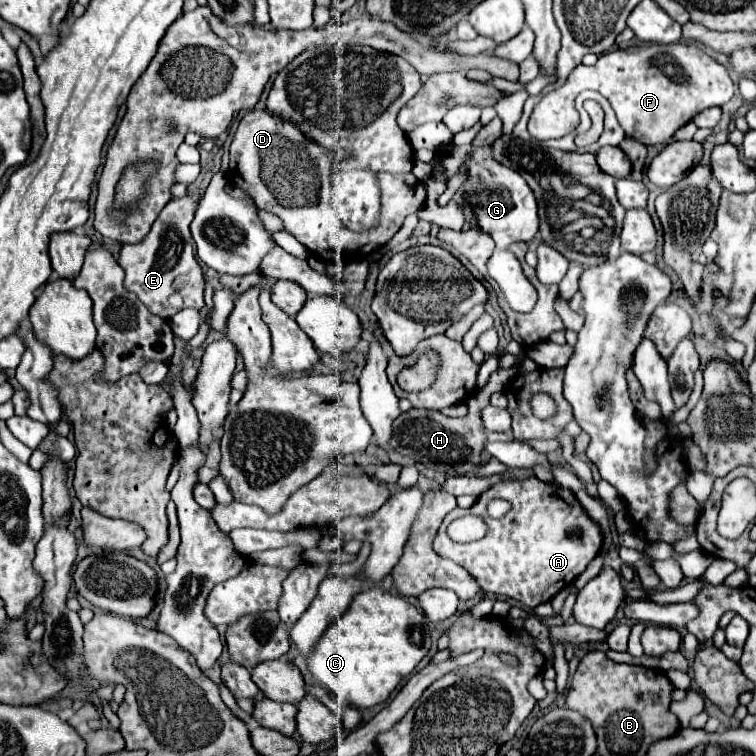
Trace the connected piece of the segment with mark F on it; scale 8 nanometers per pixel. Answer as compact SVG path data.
M635 45L601 55L593 67L579 65L567 77L565 85L543 95L529 119L531 137L537 141L555 139L555 113L563 113L565 91L569 91L569 99L575 101L575 95L583 89L601 91L601 95L609 99L625 133L645 145L667 143L673 133L697 113L707 107L723 107L733 99L729 71L703 49L689 49L685 45Z

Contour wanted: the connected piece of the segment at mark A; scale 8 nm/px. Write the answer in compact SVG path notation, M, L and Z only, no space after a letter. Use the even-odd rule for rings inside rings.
M531 475L531 477L525 477L525 479L499 481L491 489L481 493L473 507L469 507L469 509L461 509L461 507L453 509L443 519L433 547L441 557L451 559L451 561L459 563L461 567L465 567L477 579L477 583L481 585L481 589L485 593L493 593L493 595L501 595L501 597L513 599L513 601L519 601L529 611L533 611L537 605L551 601L559 591L569 587L585 571L585 567L599 555L599 551L603 547L603 533L601 533L599 525L589 517L589 513L581 507L581 503L573 495L573 491L569 491L567 487L561 487L557 483L543 483L535 475ZM491 499L505 499L505 501L511 503L511 509L507 511L505 517L493 519L487 513L487 505L489 505ZM463 515L479 515L479 517L483 517L487 521L487 525L489 525L487 535L483 539L479 539L479 541L465 543L465 545L451 541L447 537L445 529L453 519L463 517Z

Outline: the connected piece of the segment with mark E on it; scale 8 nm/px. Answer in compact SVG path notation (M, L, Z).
M203 189L187 193L185 197L171 199L165 209L161 209L157 221L151 225L151 231L143 241L135 245L123 245L119 265L125 269L125 287L133 291L151 313L169 321L175 313L185 307L201 309L205 305L205 277L193 255L193 239L189 233L189 223L195 215L195 209L203 197Z

